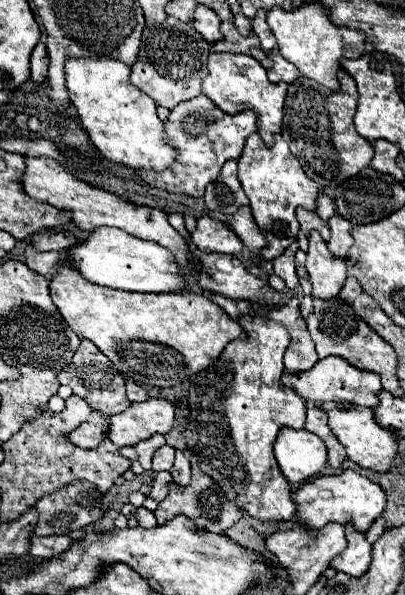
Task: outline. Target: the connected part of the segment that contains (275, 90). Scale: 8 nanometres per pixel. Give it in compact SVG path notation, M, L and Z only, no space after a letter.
M216 54L208 58L208 76L202 82L204 94L226 114L238 114L242 110L254 110L258 120L264 120L264 130L258 130L266 144L274 142L274 134L282 130L282 112L288 84L272 84L266 76L266 68L246 54Z

